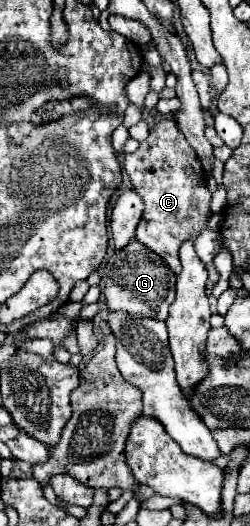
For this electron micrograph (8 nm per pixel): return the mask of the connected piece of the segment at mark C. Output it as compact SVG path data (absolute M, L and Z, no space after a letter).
M160 119L148 139L140 147L124 157L124 171L144 201L144 213L136 227L136 239L150 251L158 253L174 273L180 273L178 249L186 239L196 239L206 223L210 211L210 193L206 189L206 177L202 165L178 131L174 119Z

